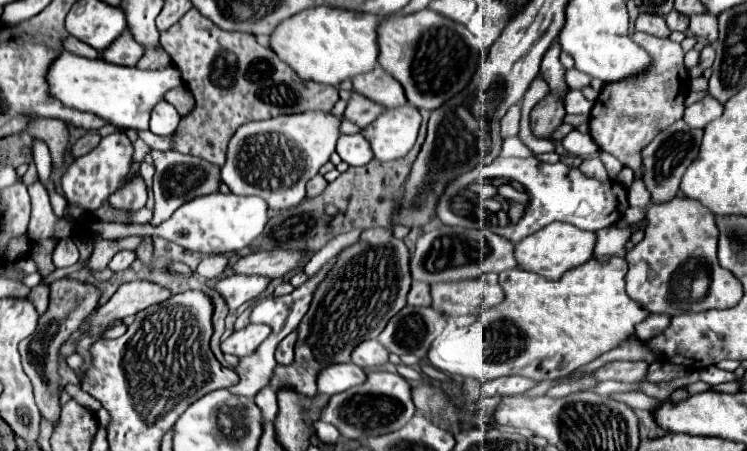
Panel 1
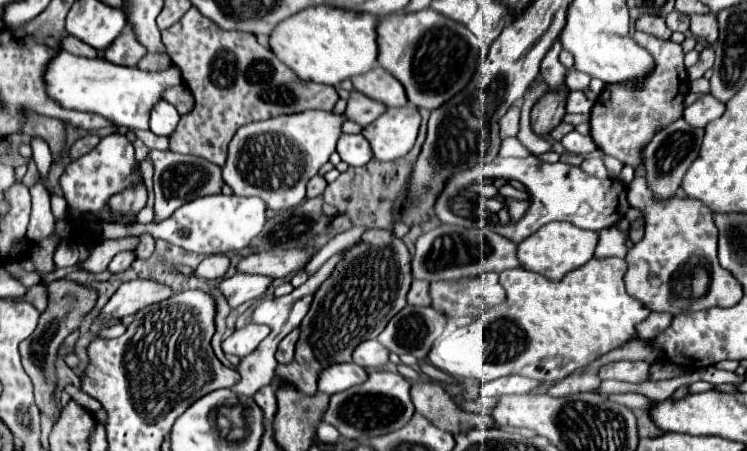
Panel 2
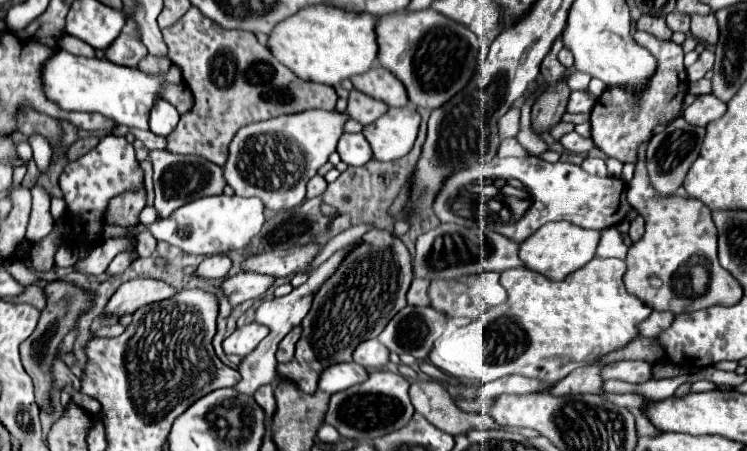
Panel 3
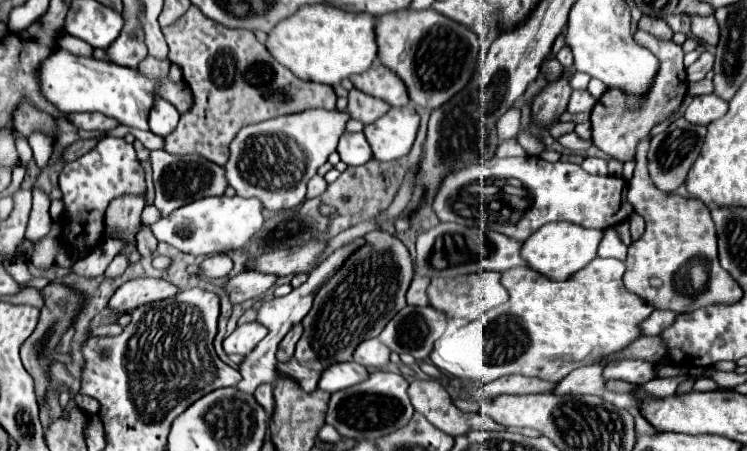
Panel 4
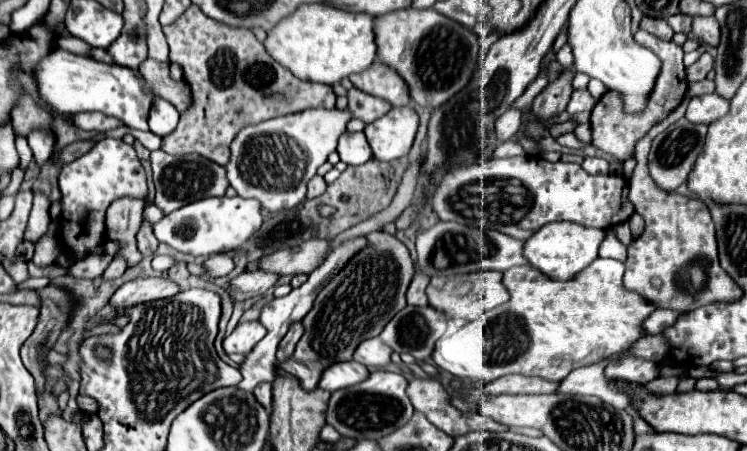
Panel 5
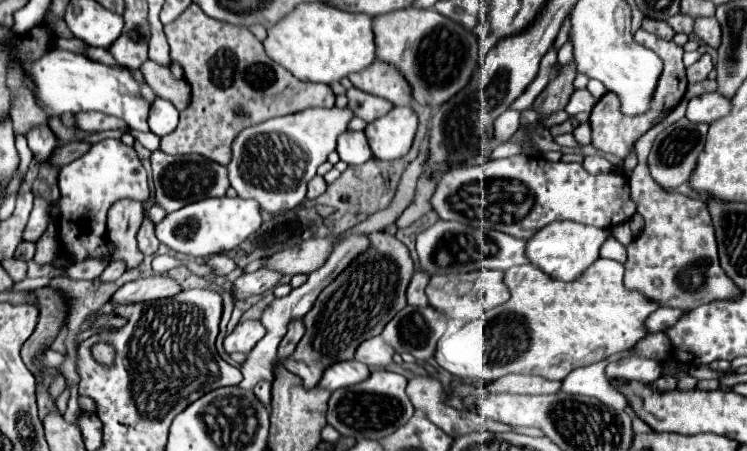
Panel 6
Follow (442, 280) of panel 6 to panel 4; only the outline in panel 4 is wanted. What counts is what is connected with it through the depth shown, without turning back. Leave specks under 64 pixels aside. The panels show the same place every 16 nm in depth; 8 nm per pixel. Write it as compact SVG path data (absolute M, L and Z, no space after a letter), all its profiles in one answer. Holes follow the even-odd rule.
M478 272L472 276L456 276L452 280L432 280L428 286L428 298L430 298L430 306L444 316L444 320L442 320L444 332L446 328L450 328L454 324L454 320L462 320L466 324L472 324L472 322L480 320L480 316L486 310L506 302L508 292L502 286L500 276L502 276L500 272Z

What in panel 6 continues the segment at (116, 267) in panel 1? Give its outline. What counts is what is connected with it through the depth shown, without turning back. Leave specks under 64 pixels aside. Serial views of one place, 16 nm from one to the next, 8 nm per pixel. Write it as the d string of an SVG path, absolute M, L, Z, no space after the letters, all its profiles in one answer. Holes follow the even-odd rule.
M110 262L110 264L106 266L106 270L100 274L100 280L102 280L102 282L114 282L114 280L118 280L122 274L124 274L124 264L122 264L122 262Z

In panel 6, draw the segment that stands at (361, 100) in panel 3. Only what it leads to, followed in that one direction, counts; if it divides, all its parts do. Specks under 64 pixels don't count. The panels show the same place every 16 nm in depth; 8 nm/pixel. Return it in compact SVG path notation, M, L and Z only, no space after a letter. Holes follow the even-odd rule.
M350 88L346 92L346 96L348 96L348 106L354 110L354 116L364 118L366 122L378 120L380 116L388 114L394 108L392 102L376 98L372 94L366 94L366 92L358 90L358 88Z

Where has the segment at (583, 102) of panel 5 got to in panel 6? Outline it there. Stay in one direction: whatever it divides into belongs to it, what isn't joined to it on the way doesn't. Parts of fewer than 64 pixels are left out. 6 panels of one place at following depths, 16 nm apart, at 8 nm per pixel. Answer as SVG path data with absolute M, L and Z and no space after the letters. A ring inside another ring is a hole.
M574 90L570 100L568 100L568 106L564 108L568 112L568 116L576 116L580 112L590 112L594 108L596 100L592 98L592 94L588 90Z

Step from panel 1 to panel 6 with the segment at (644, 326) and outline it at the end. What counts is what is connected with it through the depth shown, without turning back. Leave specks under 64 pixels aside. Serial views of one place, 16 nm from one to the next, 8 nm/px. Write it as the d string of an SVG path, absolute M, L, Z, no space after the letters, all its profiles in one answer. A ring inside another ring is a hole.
M658 308L654 314L650 314L646 326L650 332L660 332L660 330L666 330L672 324L676 324L676 320L682 314L686 314L686 312L680 312L680 308Z

